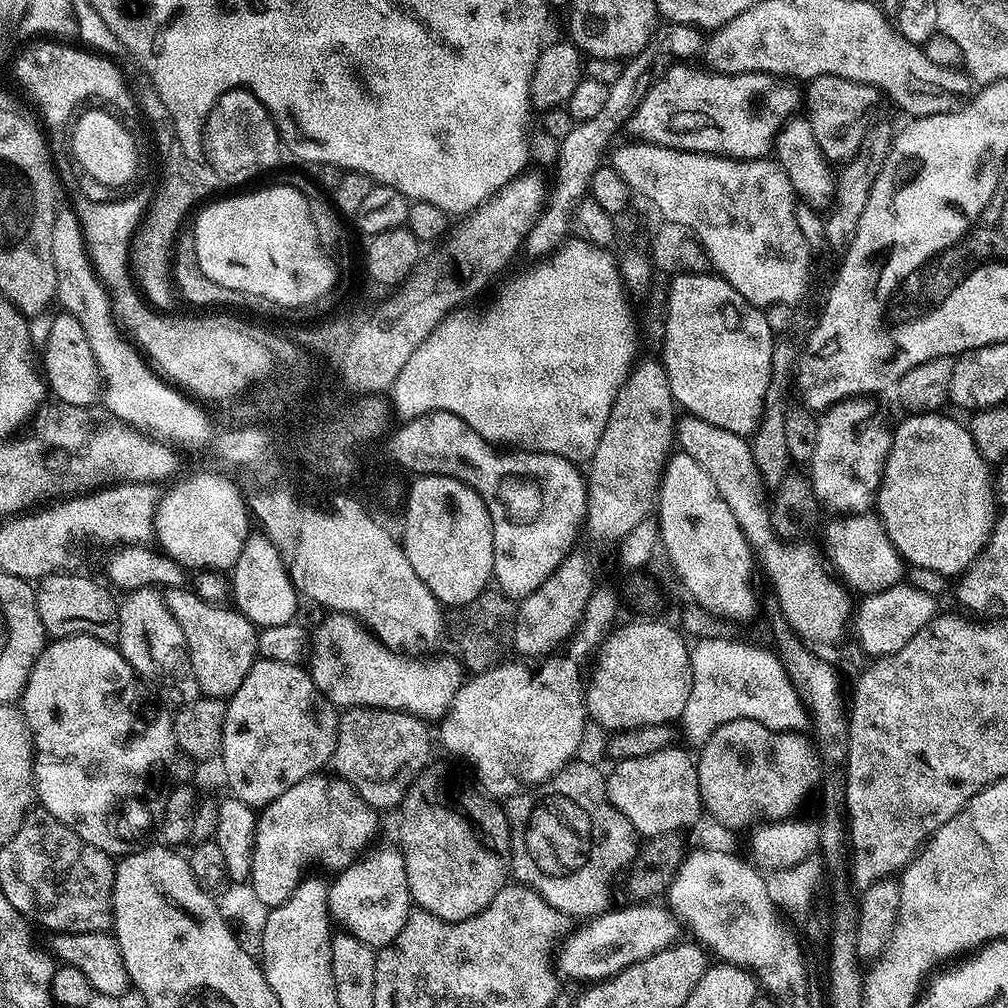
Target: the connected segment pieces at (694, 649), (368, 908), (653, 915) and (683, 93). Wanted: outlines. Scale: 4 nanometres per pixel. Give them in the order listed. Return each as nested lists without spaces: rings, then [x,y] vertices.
[[[700,638],[691,645],[692,685],[690,698],[686,698],[686,710],[682,717],[682,725],[688,731],[690,739],[696,746],[703,746],[726,722],[735,720],[753,720],[775,732],[803,733],[809,727],[809,705],[800,691],[795,688],[779,655],[766,652],[762,648],[754,648],[748,644],[738,644],[732,640],[712,640]]]
[[[392,846],[392,848],[376,847],[369,847],[360,859],[355,860],[348,868],[343,869],[337,875],[340,877],[336,881],[333,879],[328,886],[328,911],[331,919],[337,925],[342,924],[340,926],[348,929],[352,935],[360,939],[362,943],[368,944],[373,950],[385,948],[394,942],[394,938],[398,938],[402,926],[406,926],[408,917],[414,908],[414,901],[408,889],[403,852],[396,846]]]
[[[636,902],[633,903],[633,908],[624,908],[625,906],[616,906],[613,907],[611,910],[606,912],[601,912],[599,916],[591,917],[587,922],[581,923],[584,924],[581,926],[580,929],[577,930],[577,932],[572,932],[569,934],[568,937],[565,935],[563,937],[564,945],[559,945],[558,948],[558,954],[560,950],[560,966],[558,962],[558,968],[561,973],[562,971],[565,972],[566,975],[569,976],[572,980],[586,980],[584,982],[597,982],[601,980],[606,980],[608,977],[616,976],[619,974],[619,972],[623,971],[624,968],[630,967],[630,965],[638,962],[642,962],[643,959],[650,958],[651,955],[658,954],[659,951],[664,951],[667,948],[673,947],[674,944],[677,943],[678,937],[676,935],[679,934],[679,932],[682,932],[682,925],[679,920],[676,919],[675,916],[672,915],[671,911],[667,907],[661,906],[659,908],[659,903],[656,902]]]
[[[672,62],[668,65],[669,68],[653,82],[647,85],[646,91],[640,97],[640,103],[634,110],[626,125],[626,132],[629,132],[629,137],[635,138],[637,141],[646,144],[657,144],[658,146],[666,146],[667,148],[677,148],[683,152],[704,152],[707,156],[727,156],[729,160],[758,160],[767,157],[774,148],[774,137],[779,128],[781,128],[789,117],[797,110],[796,107],[801,107],[802,96],[791,88],[793,85],[787,79],[779,76],[770,76],[767,72],[739,72],[737,76],[727,76],[725,72],[714,72],[705,70],[703,67],[691,68],[691,63],[688,62]]]

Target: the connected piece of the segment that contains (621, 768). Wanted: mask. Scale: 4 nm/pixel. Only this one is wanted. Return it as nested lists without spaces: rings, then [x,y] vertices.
[[[680,746],[658,750],[658,754],[650,754],[646,758],[621,760],[615,767],[613,772],[607,773],[609,800],[630,820],[641,837],[680,834],[683,828],[688,828],[691,824],[699,822],[700,816],[702,817],[702,805],[696,760],[693,757],[688,757],[680,749]]]

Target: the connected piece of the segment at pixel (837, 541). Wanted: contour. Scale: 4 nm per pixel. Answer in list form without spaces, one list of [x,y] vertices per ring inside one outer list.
[[[840,514],[834,519],[837,520],[830,521],[828,529],[824,532],[825,549],[823,548],[823,551],[826,553],[826,560],[831,571],[853,593],[881,592],[905,579],[905,561],[902,559],[900,551],[890,542],[879,516],[875,514]]]

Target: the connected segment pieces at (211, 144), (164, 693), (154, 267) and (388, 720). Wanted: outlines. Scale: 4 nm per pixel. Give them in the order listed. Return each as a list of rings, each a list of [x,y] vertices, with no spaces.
[[[247,88],[226,90],[208,112],[204,128],[196,132],[196,162],[206,176],[214,178],[218,192],[238,186],[276,167],[286,149],[266,106]]]
[[[155,587],[138,588],[125,596],[128,597],[121,599],[118,604],[120,613],[116,644],[120,653],[161,705],[175,710],[194,702],[202,693],[190,662],[186,634],[182,634],[178,618],[170,614],[163,595]]]
[[[164,192],[160,200],[156,200],[155,208],[148,216],[147,224],[143,228],[137,228],[132,235],[132,251],[130,253],[130,267],[133,277],[144,297],[153,308],[157,310],[168,310],[174,300],[174,277],[172,275],[172,261],[174,259],[174,245],[178,233],[181,231],[180,223],[184,220],[184,215],[191,213],[196,205],[192,203],[192,196],[188,192]]]
[[[350,708],[339,713],[338,738],[330,768],[341,780],[345,780],[371,808],[395,809],[404,800],[408,787],[419,778],[428,764],[428,755],[434,748],[434,740],[428,737],[429,725],[419,716],[408,712],[396,712],[393,708]]]

